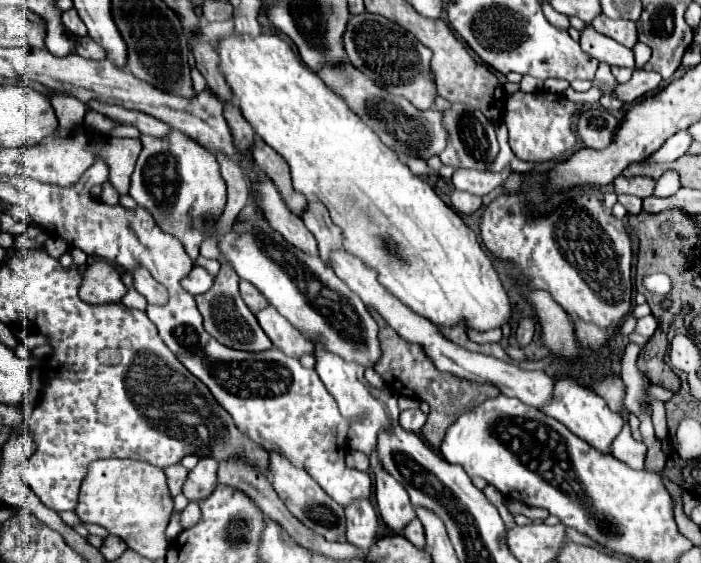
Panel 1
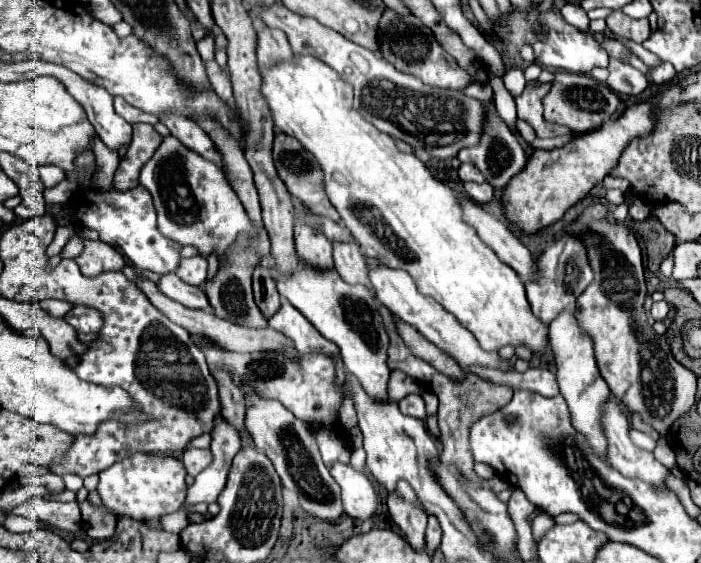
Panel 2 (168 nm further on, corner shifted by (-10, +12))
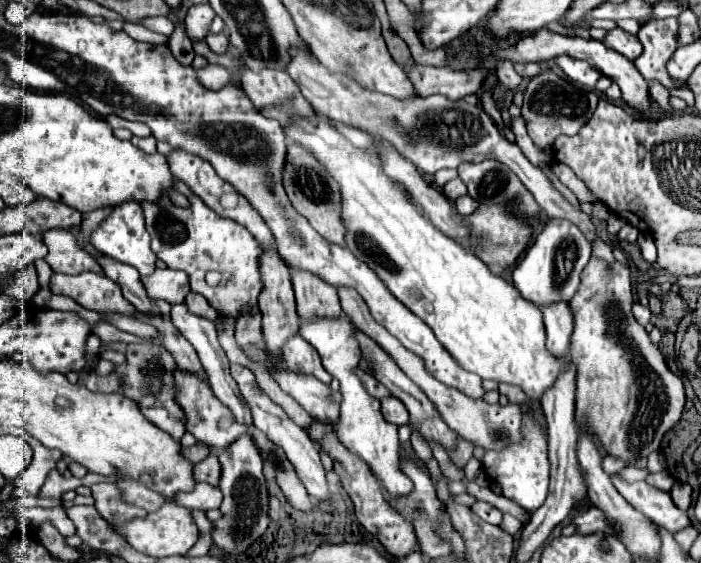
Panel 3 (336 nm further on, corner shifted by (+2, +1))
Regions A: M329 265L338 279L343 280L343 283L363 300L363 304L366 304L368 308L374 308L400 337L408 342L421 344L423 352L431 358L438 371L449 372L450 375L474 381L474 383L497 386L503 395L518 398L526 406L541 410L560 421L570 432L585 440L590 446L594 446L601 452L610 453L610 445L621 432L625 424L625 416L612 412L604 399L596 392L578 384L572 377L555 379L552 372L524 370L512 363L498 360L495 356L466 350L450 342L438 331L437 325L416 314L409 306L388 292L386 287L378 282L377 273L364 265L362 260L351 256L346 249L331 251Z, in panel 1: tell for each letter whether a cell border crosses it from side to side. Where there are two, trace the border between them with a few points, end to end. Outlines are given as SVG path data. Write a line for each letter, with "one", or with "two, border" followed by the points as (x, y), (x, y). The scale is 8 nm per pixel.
A: two, border (555, 379), (553, 382), (552, 398), (549, 403), (540, 409)

